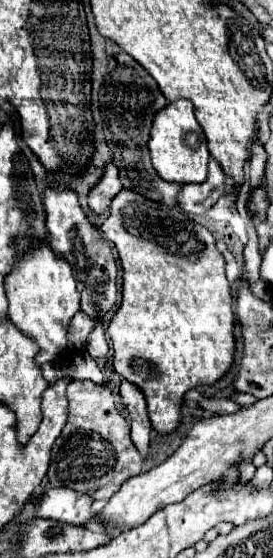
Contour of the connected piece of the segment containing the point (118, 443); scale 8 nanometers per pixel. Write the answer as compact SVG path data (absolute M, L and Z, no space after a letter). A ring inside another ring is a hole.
M91 380L69 382L67 400L67 424L53 444L47 472L49 484L85 492L93 500L109 500L127 478L141 474L143 458L131 442L129 420L115 404L113 392Z

